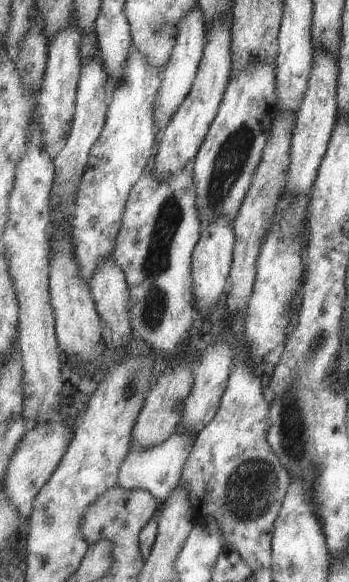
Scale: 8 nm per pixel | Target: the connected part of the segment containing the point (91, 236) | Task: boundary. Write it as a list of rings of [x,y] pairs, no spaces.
[[[132,50],[124,77],[111,88],[107,126],[92,148],[83,182],[74,207],[74,243],[84,280],[94,278],[96,268],[106,258],[113,257],[120,230],[124,227],[124,212],[132,188],[145,174],[156,142],[156,101],[163,89],[164,70],[152,66],[144,54]]]

